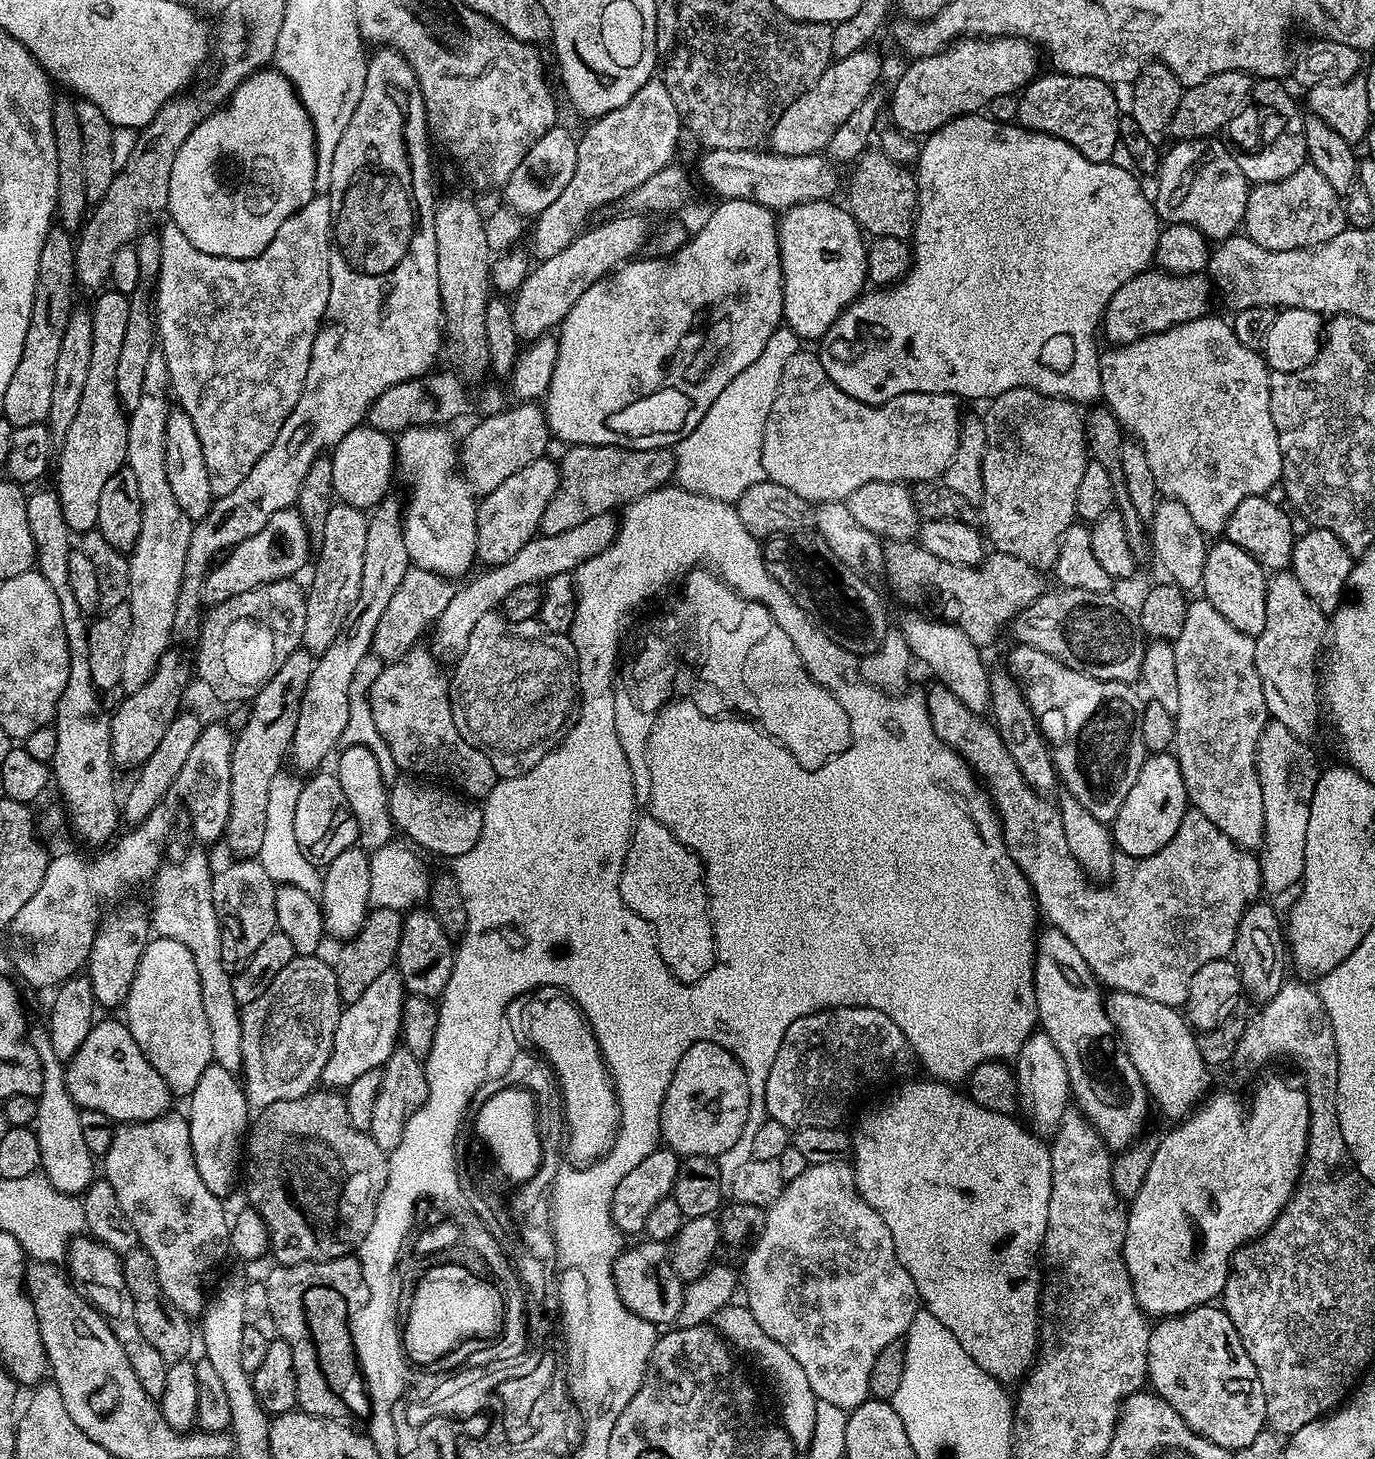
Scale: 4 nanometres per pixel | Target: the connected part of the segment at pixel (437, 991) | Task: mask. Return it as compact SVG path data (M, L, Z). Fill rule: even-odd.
M420 906L403 917L402 942L398 946L395 967L400 973L405 989L413 996L425 996L431 1000L444 995L446 982L450 982L452 967L456 961L454 940L427 907Z

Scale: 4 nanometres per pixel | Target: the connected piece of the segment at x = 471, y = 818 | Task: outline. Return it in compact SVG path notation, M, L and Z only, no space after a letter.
M397 778L391 781L388 801L393 825L399 831L401 828L413 845L421 844L428 852L455 858L472 849L482 834L483 811L477 805L475 808L471 799L447 787L416 778Z

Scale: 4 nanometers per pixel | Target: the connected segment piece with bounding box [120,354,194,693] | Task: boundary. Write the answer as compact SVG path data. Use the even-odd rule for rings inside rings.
M163 355L150 358L146 378L142 382L142 402L131 409L128 422L128 458L126 467L138 478L138 494L142 498L142 530L138 542L128 556L130 590L127 605L130 610L130 634L126 654L122 654L120 688L125 693L146 686L164 652L169 651L174 637L174 610L178 606L178 590L184 581L186 552L190 550L190 534L194 521L184 513L174 499L170 481L166 478L164 439L170 405L170 381Z

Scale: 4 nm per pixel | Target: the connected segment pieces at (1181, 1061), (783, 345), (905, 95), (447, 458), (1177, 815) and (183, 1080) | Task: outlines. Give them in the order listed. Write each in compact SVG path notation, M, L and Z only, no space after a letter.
M1109 991L1106 1007L1120 1043L1130 1054L1130 1062L1134 1062L1134 1070L1138 1070L1155 1107L1157 1104L1172 1122L1185 1119L1209 1091L1210 1066L1198 1050L1197 1033L1177 1009L1138 994Z
M787 326L778 327L770 335L762 354L755 358L742 374L738 374L726 386L726 390L716 393L714 406L698 422L698 426L687 438L675 445L674 455L676 457L675 483L693 492L698 496L705 496L714 500L735 502L750 486L762 482L766 477L762 466L762 434L766 430L766 418L770 418L770 406L774 406L774 398L778 394L778 382L782 382L782 366L790 362L795 352L801 351L802 341Z
M965 36L952 41L943 52L935 52L932 56L922 56L911 61L912 65L900 76L896 89L890 96L890 119L902 133L911 137L924 138L929 132L938 131L946 122L959 116L971 116L987 109L994 98L1002 94L1016 94L1025 84L1037 75L1037 49L1026 40L1017 36L994 36L991 38L977 38Z
M444 426L407 428L395 441L395 459L399 479L401 476L411 490L403 530L409 563L445 579L458 580L477 557L478 502L459 472L458 440L448 430Z
M1171 751L1149 755L1142 770L1138 770L1138 778L1134 778L1134 786L1130 786L1130 794L1126 794L1122 810L1118 810L1116 819L1111 821L1110 831L1115 847L1123 855L1134 857L1149 856L1162 850L1162 846L1174 838L1189 807L1186 782L1175 755Z
M174 938L149 939L122 1012L134 1042L138 1042L138 1050L142 1050L150 1066L162 1074L168 1091L173 1097L188 1098L206 1068L214 1063L210 1022L206 1022L206 1010L202 1006L202 986L194 954L190 954L182 942L174 942Z

